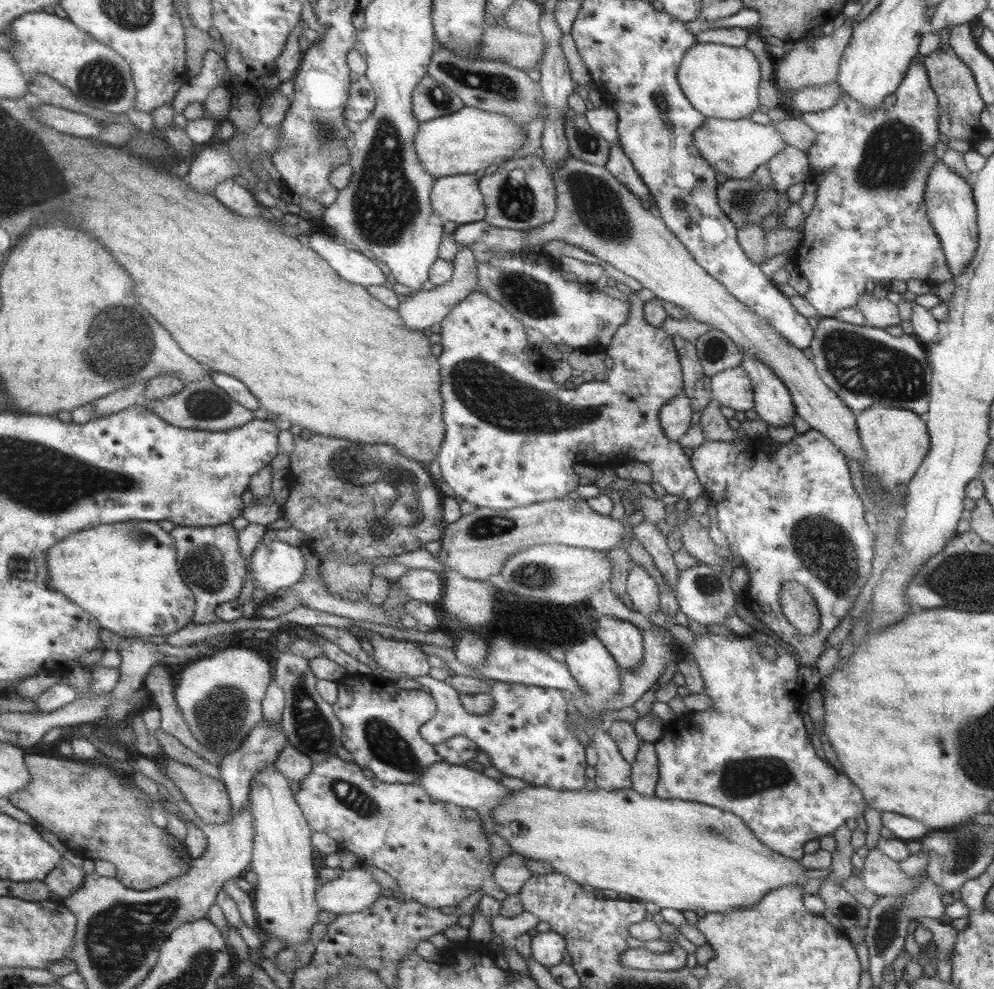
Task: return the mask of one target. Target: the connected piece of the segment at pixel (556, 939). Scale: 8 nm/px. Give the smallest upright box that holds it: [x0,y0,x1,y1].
[530,930,566,968]

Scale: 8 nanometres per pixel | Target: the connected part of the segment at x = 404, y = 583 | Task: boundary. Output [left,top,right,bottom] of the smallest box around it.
[389,568,445,604]

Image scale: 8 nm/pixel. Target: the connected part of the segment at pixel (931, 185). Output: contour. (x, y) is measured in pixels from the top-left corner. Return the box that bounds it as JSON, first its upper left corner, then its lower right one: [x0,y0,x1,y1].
[924,160,978,278]

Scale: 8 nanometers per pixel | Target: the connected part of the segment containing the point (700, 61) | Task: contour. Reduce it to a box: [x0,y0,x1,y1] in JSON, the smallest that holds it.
[675,42,759,118]

